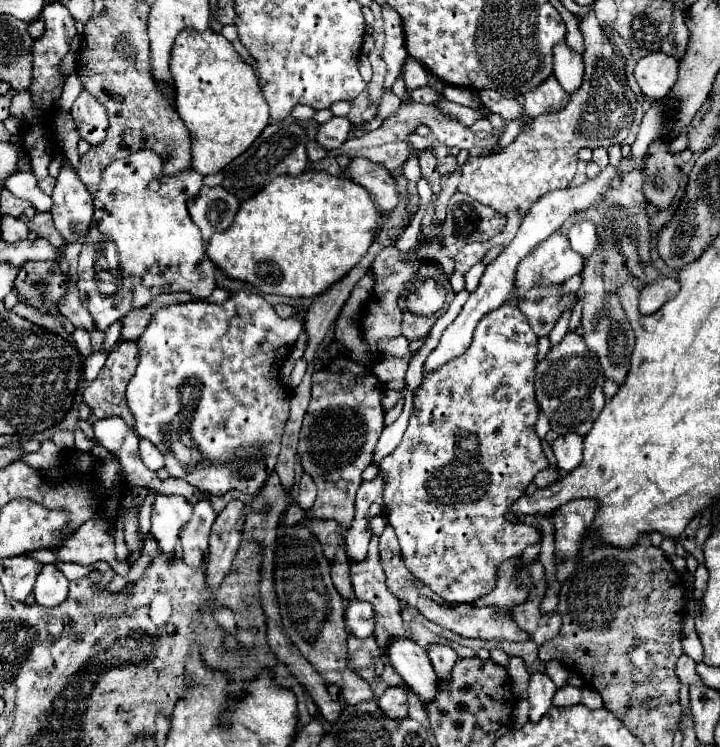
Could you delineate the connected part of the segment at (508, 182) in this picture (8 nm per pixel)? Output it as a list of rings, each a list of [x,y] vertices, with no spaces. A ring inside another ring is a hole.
[[[593,6],[587,8],[587,14],[575,14],[579,22],[579,32],[583,36],[583,62],[585,74],[583,84],[575,94],[569,94],[569,102],[563,110],[541,114],[533,120],[533,124],[519,134],[519,138],[505,148],[505,152],[489,154],[489,156],[469,156],[461,168],[461,180],[457,190],[473,196],[475,200],[493,206],[507,214],[505,230],[491,238],[485,244],[467,244],[455,256],[455,270],[465,274],[473,264],[481,262],[485,252],[491,246],[507,246],[519,226],[527,210],[547,192],[569,188],[577,172],[577,154],[581,148],[595,146],[611,146],[623,144],[629,134],[633,112],[637,106],[637,96],[629,88],[625,76],[625,58],[611,44],[601,24],[595,18]]]

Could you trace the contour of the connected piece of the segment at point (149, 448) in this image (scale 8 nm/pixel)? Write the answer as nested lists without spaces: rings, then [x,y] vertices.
[[[147,440],[139,442],[139,456],[149,470],[163,468],[163,454],[151,442],[147,442]]]

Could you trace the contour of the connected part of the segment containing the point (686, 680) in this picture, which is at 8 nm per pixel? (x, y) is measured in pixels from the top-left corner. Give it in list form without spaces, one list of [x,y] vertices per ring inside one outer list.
[[[683,654],[683,656],[679,658],[675,672],[677,672],[681,684],[703,684],[701,678],[697,676],[697,672],[695,672],[695,662],[693,662],[687,654]]]

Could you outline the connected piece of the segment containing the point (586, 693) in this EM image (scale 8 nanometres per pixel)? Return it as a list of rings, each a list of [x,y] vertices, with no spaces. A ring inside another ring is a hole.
[[[585,688],[585,690],[583,690],[583,700],[581,700],[581,704],[585,704],[587,708],[599,708],[599,706],[603,706],[603,700],[601,700],[601,696],[599,696],[595,690]]]

